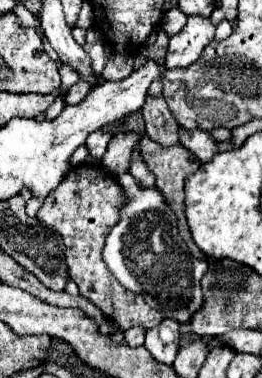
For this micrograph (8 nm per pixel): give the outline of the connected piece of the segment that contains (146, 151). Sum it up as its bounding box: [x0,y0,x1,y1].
[139,137,201,217]

